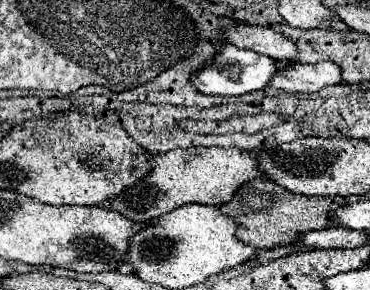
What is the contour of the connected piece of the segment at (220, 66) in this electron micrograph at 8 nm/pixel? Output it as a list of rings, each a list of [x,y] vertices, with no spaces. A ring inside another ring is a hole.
[[[222,43],[222,47],[216,51],[214,59],[206,67],[192,73],[190,81],[204,95],[228,95],[228,97],[232,97],[232,95],[246,95],[246,93],[264,89],[266,83],[270,81],[270,77],[274,77],[276,69],[278,69],[278,65],[274,63],[274,59],[270,59],[266,55],[248,51],[248,49],[238,49],[230,43]]]

